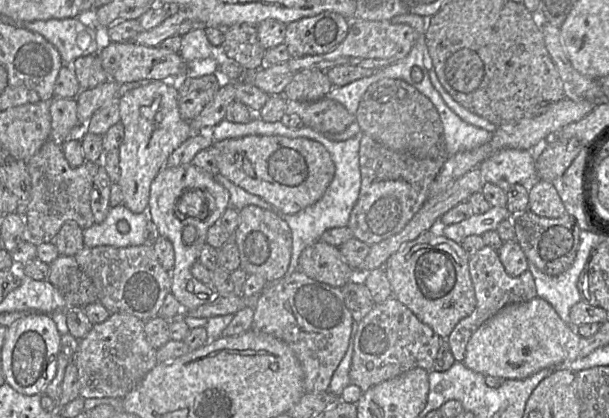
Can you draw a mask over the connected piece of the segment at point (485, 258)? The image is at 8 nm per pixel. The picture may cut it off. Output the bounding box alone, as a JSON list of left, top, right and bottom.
[446,246,537,361]

